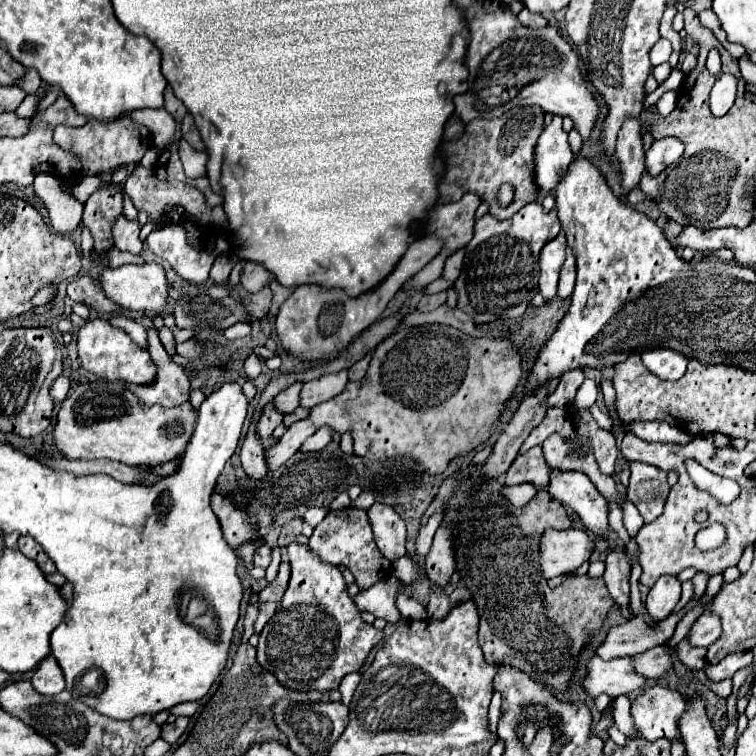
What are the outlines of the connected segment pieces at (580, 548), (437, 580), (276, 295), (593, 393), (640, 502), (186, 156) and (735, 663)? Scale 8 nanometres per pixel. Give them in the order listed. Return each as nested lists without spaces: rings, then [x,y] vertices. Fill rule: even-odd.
[[[547,530],[541,538],[541,570],[545,578],[579,568],[595,550],[595,540],[585,530]]]
[[[441,526],[435,532],[433,538],[433,546],[427,554],[425,560],[425,570],[429,574],[431,580],[431,588],[439,586],[441,590],[447,586],[449,576],[455,572],[455,558],[453,558],[453,542],[449,540],[449,534],[453,534],[453,530],[449,530],[447,526]]]
[[[271,280],[271,290],[273,290],[273,302],[271,302],[271,308],[269,308],[269,312],[271,314],[277,314],[279,312],[279,306],[293,294],[293,286],[291,288],[287,288],[287,286],[283,286],[283,284],[279,284],[277,280]]]
[[[585,380],[579,390],[577,390],[577,396],[575,396],[575,406],[579,408],[589,408],[595,400],[597,400],[597,394],[599,394],[599,386],[593,382],[593,380]]]
[[[629,462],[629,468],[631,478],[627,498],[637,506],[645,522],[653,522],[657,516],[661,516],[665,498],[671,490],[667,484],[667,472],[643,462]]]
[[[181,140],[179,142],[179,156],[181,156],[183,168],[185,168],[185,176],[189,180],[207,176],[207,160],[209,160],[207,152],[197,152],[185,140]]]
[[[741,652],[741,654],[729,654],[727,658],[723,658],[721,662],[717,664],[707,664],[703,668],[705,676],[709,682],[721,682],[721,680],[727,680],[731,678],[739,668],[745,668],[747,664],[751,664],[753,660],[753,652]]]

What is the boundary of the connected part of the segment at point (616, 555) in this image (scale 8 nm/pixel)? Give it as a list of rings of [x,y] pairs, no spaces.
[[[613,552],[607,556],[607,570],[603,574],[603,580],[607,584],[609,594],[619,604],[623,616],[631,616],[629,612],[629,564],[625,560],[625,552]]]

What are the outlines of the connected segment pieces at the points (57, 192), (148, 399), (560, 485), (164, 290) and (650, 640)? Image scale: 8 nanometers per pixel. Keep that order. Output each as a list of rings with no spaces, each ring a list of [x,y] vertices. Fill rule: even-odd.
[[[39,174],[33,182],[33,188],[35,194],[45,202],[51,226],[57,232],[72,233],[78,228],[83,214],[83,204],[61,190],[57,176]]]
[[[149,330],[149,354],[157,366],[157,380],[151,388],[133,388],[145,406],[163,404],[163,406],[179,406],[189,400],[189,380],[179,364],[171,360],[167,350],[163,348],[157,330]]]
[[[551,470],[549,474],[549,494],[557,502],[569,506],[579,514],[583,524],[593,534],[605,534],[607,530],[607,502],[597,492],[593,482],[575,470]]]
[[[151,262],[151,264],[143,264],[143,266],[121,266],[121,268],[107,268],[101,276],[101,286],[107,294],[107,298],[111,298],[113,302],[117,302],[119,306],[127,308],[127,310],[135,310],[135,312],[143,312],[143,314],[155,314],[161,316],[167,308],[167,296],[169,296],[169,282],[165,276],[165,270],[161,264]]]
[[[691,598],[679,612],[673,612],[667,618],[655,622],[655,626],[649,626],[643,616],[635,616],[629,622],[611,628],[605,642],[597,648],[597,654],[605,660],[611,660],[619,656],[635,656],[653,646],[665,644],[671,638],[675,624],[699,602],[701,598]]]

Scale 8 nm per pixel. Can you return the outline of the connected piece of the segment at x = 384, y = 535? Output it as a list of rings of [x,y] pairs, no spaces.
[[[375,502],[369,510],[369,522],[375,532],[375,542],[387,560],[397,560],[405,556],[405,522],[387,504]]]

